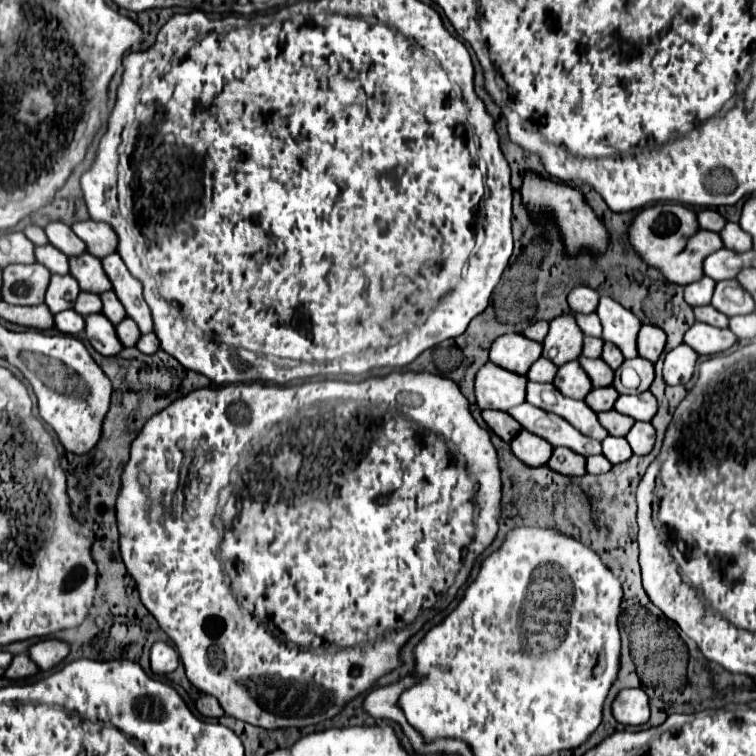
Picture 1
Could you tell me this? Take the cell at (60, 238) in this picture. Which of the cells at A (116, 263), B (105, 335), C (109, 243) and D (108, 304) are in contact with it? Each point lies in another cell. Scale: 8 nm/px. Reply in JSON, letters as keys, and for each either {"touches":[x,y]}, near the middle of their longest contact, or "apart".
{"A":"apart","B":"apart","C":{"touches":[79,237]},"D":"apart"}

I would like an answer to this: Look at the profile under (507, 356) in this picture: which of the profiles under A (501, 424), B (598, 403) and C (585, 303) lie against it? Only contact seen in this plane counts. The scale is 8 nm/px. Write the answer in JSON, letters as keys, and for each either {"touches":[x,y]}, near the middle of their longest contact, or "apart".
{"A":"apart","B":"apart","C":"apart"}

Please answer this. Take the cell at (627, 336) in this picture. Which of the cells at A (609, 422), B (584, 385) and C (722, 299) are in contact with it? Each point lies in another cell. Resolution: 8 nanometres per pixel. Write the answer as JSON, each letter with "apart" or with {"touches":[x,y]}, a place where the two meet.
{"A":"apart","B":"apart","C":"apart"}

